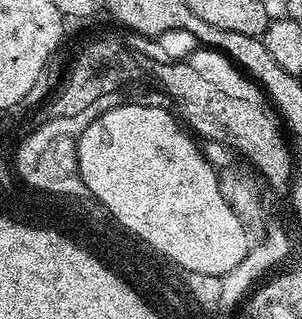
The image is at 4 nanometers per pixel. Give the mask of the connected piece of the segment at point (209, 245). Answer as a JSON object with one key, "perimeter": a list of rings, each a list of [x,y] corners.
{"perimeter":[[[120,104],[116,107],[109,106],[104,114],[95,118],[86,126],[85,132],[77,142],[77,158],[80,163],[82,182],[88,187],[88,196],[97,205],[103,205],[107,215],[126,231],[136,236],[142,244],[146,244],[159,254],[165,261],[171,262],[177,269],[184,272],[196,271],[198,274],[208,274],[223,278],[228,272],[234,270],[246,258],[250,241],[248,242],[249,229],[235,216],[234,210],[227,204],[219,190],[220,179],[215,167],[207,160],[201,145],[195,144],[193,137],[186,131],[185,125],[167,108],[155,108],[153,104]]]}

